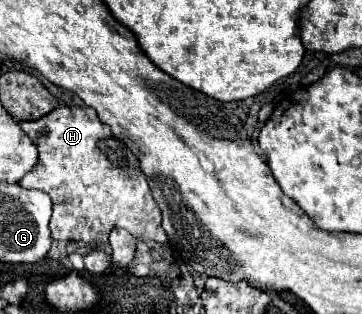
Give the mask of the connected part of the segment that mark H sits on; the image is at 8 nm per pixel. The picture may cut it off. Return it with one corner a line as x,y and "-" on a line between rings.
59,106
59,108
55,108
53,112
49,112
47,116
43,116
43,118
39,118
39,120
23,120
23,122
19,122
19,126
23,128
23,132
35,142
35,146
39,148
39,162
37,162
37,166
33,168
33,170
29,170
21,180
19,180
19,186
23,186
23,188
39,188
39,190
43,190
43,192
47,192
49,196
51,196
51,200
53,200
53,216
51,216
51,236
55,238
55,240
75,240
75,242
107,242
107,236
109,236
109,232
113,230
113,228
125,228
127,232
131,232
135,238
139,238
139,240
155,240
155,242
167,242
167,234
165,234
165,230
161,228
161,210
159,210
159,206
155,204
155,200
153,200
153,196
151,196
151,192
149,192
149,186
147,186
147,178
145,178
145,174
141,174
141,170
137,168
137,158
133,156
133,152
125,146
125,142
121,142
119,138
115,138
113,134
111,134
111,128
109,126
105,126
99,118
97,118
97,112
93,110
93,108
89,108
89,106
73,106
73,108
69,108
69,106

